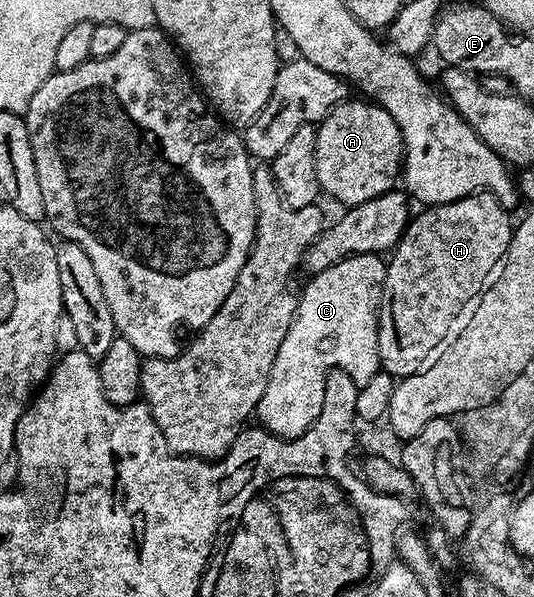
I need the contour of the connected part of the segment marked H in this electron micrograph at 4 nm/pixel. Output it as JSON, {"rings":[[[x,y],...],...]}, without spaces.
{"rings":[[[473,192],[449,204],[425,207],[409,219],[402,238],[390,253],[392,261],[387,261],[384,270],[384,293],[380,299],[376,329],[380,366],[385,373],[388,371],[392,378],[413,376],[427,368],[441,351],[440,343],[453,335],[456,319],[460,315],[463,317],[469,305],[488,287],[508,253],[514,227],[514,220],[508,216],[511,216],[509,209],[503,208],[489,192]]]}

